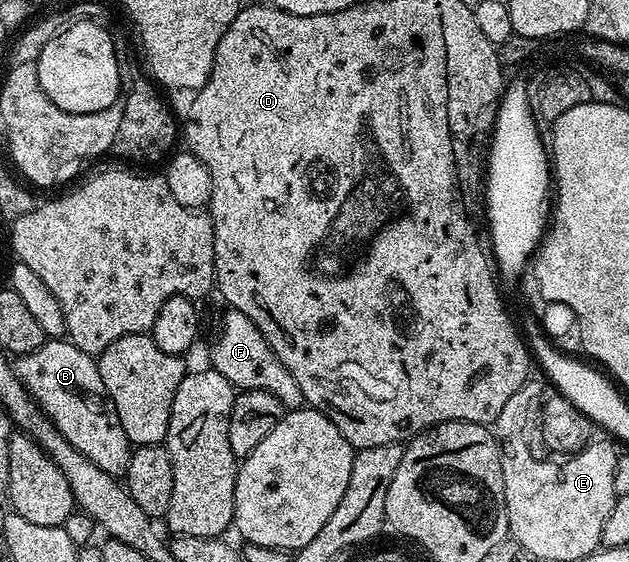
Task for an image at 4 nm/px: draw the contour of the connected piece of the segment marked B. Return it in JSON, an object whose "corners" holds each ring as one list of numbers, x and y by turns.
{"corners":[[54,337,42,343,40,349,21,356,16,370,39,409,53,421,72,449,78,449,104,473,118,477,125,472,132,444,120,425,120,417,116,417,112,401,106,396,95,356,84,353,65,338]]}

